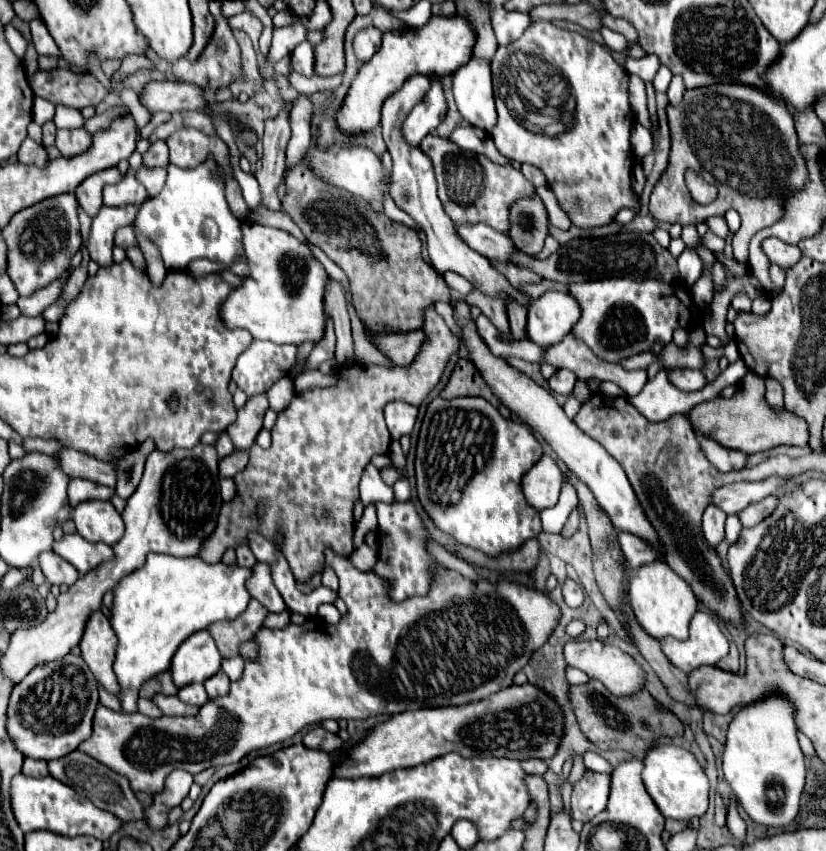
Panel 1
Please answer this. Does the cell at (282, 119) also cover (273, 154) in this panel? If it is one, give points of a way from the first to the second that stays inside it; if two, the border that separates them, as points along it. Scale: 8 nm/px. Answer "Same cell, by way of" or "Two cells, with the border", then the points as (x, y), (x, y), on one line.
Same cell, by way of (271, 150)

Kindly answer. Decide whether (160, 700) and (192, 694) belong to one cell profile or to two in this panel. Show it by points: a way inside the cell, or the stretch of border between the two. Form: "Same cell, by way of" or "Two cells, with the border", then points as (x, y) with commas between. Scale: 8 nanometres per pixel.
Two cells, with the border (177, 695), (185, 704), (193, 705), (199, 708)

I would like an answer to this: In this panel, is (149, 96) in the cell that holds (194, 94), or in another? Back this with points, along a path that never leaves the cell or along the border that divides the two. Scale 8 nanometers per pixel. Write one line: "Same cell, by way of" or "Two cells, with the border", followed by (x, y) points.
Same cell, by way of (171, 90)

